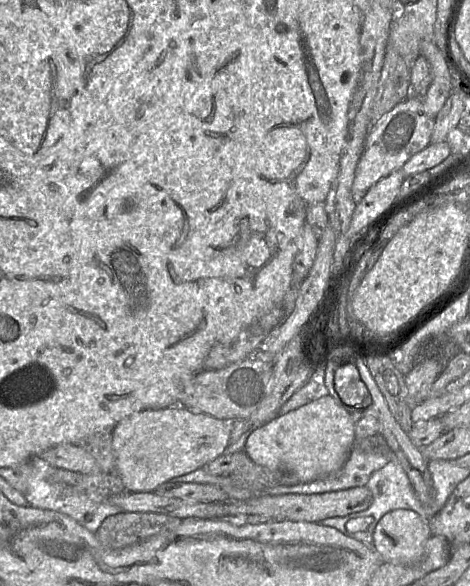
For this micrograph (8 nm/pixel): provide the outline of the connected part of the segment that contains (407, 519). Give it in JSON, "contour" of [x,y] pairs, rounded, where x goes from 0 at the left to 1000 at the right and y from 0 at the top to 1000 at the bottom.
{"contour":[[[843,869],[823,874],[802,891],[794,906],[796,939],[813,961],[877,964],[896,956],[904,927],[919,913],[911,887],[870,869]]]}

